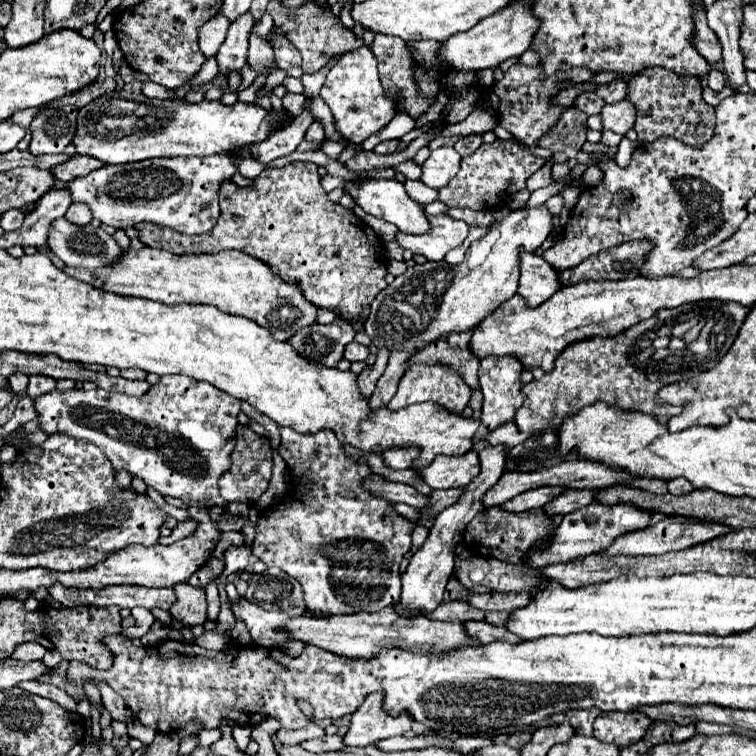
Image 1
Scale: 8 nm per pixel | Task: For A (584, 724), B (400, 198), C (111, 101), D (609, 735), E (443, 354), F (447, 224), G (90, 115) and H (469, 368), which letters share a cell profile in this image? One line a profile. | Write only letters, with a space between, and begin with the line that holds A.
A
B
C G
D
E H
F

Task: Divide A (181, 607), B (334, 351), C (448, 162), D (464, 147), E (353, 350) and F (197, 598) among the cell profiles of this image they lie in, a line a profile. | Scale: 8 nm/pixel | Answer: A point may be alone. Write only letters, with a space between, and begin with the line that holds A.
A F
B
C
D
E

